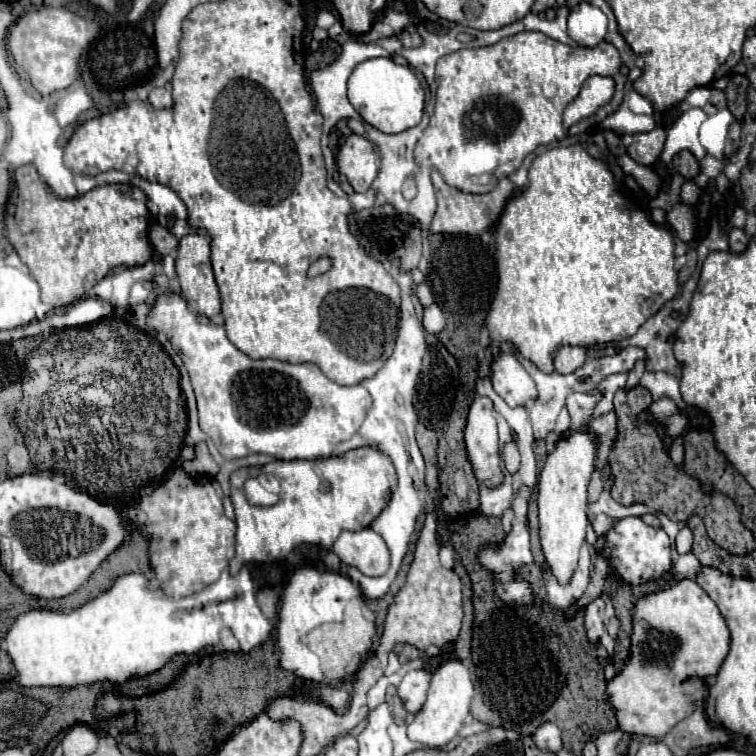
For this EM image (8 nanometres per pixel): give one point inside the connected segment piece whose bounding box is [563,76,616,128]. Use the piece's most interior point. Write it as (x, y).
(597, 90)

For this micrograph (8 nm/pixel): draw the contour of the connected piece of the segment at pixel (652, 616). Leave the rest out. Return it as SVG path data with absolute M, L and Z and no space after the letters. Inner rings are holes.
M680 580L672 588L638 600L634 610L632 656L624 670L608 682L608 700L616 708L620 730L628 734L662 738L670 728L694 710L694 694L704 688L704 678L714 676L730 648L730 630L712 598L694 582ZM652 632L674 640L670 662L662 668L644 654L642 646Z

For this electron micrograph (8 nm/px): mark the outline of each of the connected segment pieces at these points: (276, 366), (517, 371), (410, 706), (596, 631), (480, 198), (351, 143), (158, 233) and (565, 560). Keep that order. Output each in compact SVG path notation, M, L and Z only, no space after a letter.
M166 294L158 298L150 312L148 326L156 332L164 332L172 346L182 356L194 392L198 400L198 414L200 414L200 428L212 438L218 452L226 460L244 458L248 454L270 454L278 460L320 460L330 458L334 446L352 438L362 420L366 418L372 398L362 384L356 386L342 386L328 380L320 368L312 362L304 364L288 364L280 360L252 360L244 352L240 352L226 336L224 326L204 326L198 322L194 312L186 306L182 296Z
M500 354L492 364L492 386L508 406L526 406L536 398L536 384L512 354Z
M412 670L400 682L398 694L400 694L404 708L410 714L416 714L424 706L428 686L430 686L430 672L426 672L426 670Z
M596 598L592 604L586 606L586 614L584 614L584 628L586 628L586 636L588 642L598 646L600 638L604 634L604 602L600 598Z
M436 170L432 172L432 184L434 184L434 190L436 190L436 198L438 198L438 210L434 214L430 232L470 234L470 236L478 236L484 230L488 230L494 222L498 222L498 218L504 210L504 204L512 196L512 190L514 190L514 184L508 178L502 178L502 180L498 180L496 188L488 194L478 194L478 196L464 194L464 192L458 192L456 188L450 188L444 182L444 178L440 176L440 172L436 172Z
M350 134L340 146L336 164L356 192L366 192L378 174L378 148L360 134Z
M154 224L150 228L150 244L154 246L154 250L160 254L160 256L166 256L166 254L172 254L176 248L178 248L178 240L174 238L174 234L160 226L160 224Z
M574 432L570 440L558 440L556 448L548 454L546 464L538 478L538 520L540 520L540 544L546 564L560 584L568 584L572 578L580 546L586 540L588 528L588 482L596 468L596 442L592 432Z

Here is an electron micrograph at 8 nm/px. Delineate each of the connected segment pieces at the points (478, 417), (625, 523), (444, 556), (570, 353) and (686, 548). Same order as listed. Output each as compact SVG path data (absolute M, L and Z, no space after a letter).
M476 396L470 404L468 422L464 428L464 444L476 480L488 488L500 486L504 482L504 472L490 398Z
M630 516L620 520L614 530L602 536L602 548L598 554L606 554L610 568L620 576L626 584L644 584L650 580L670 580L672 576L672 556L670 556L670 540L662 528L652 528L642 522L638 516Z
M448 543L441 545L439 556L440 556L440 562L444 567L448 569L453 568L455 553L452 547Z
M562 346L554 356L554 366L560 374L570 374L578 370L586 360L586 350L580 346Z
M686 524L682 526L680 534L676 536L676 550L678 554L686 554L692 550L692 530Z

